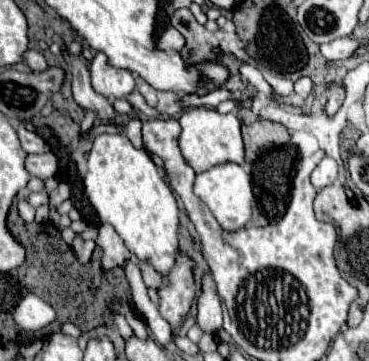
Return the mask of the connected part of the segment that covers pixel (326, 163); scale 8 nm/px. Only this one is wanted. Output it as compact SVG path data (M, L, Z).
M322 158L320 164L314 168L312 172L312 184L314 188L324 188L328 184L332 184L338 176L338 164L332 158Z

